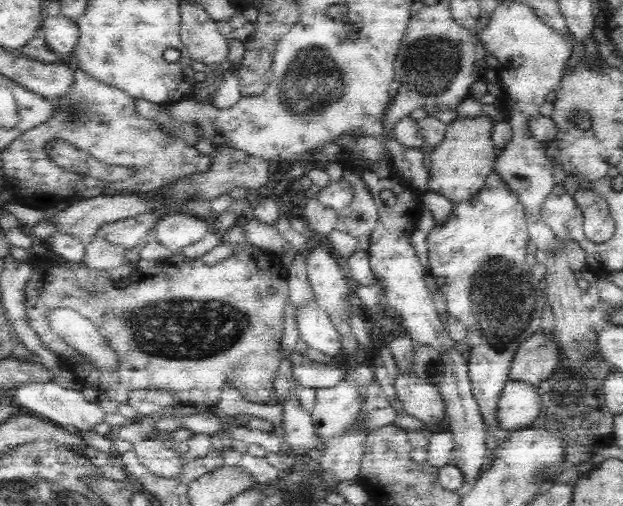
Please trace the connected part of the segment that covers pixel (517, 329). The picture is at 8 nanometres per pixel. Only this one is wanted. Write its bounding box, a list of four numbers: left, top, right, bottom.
[427,172,546,445]

